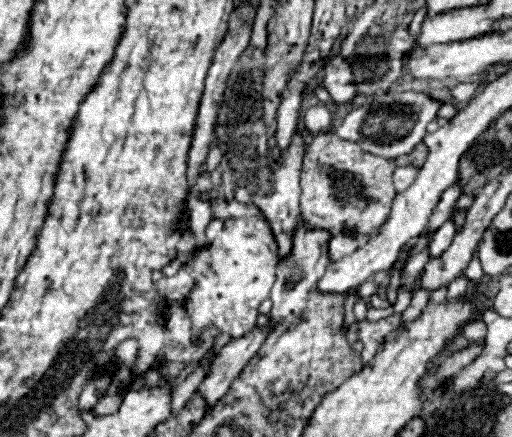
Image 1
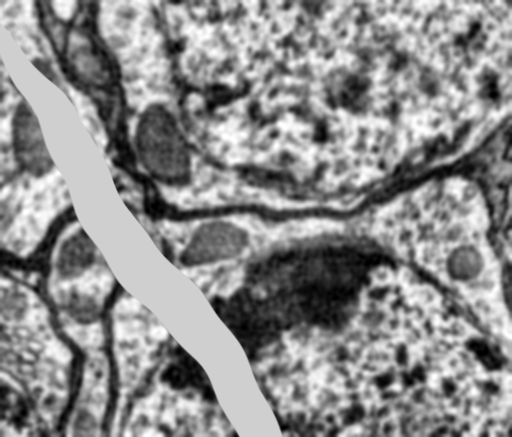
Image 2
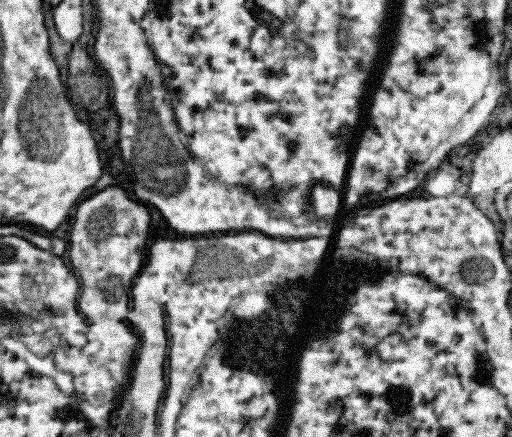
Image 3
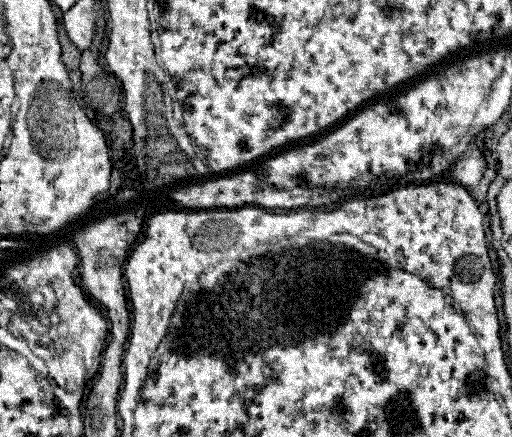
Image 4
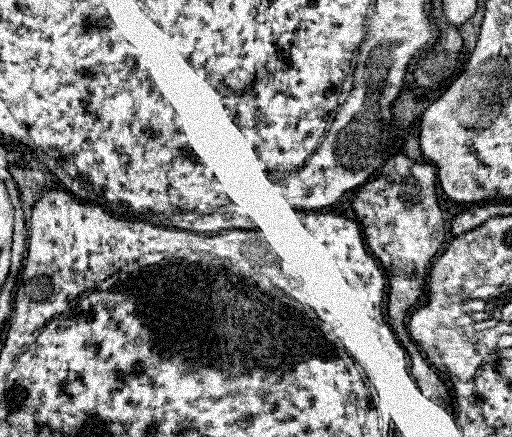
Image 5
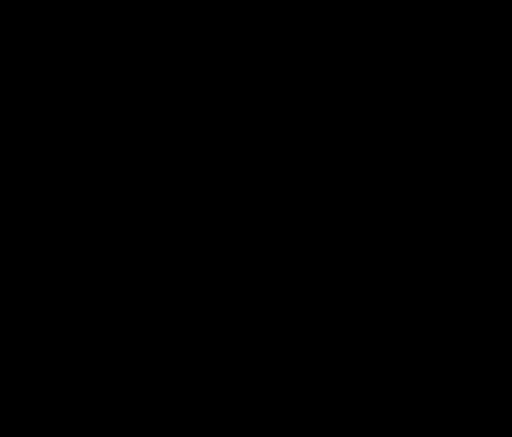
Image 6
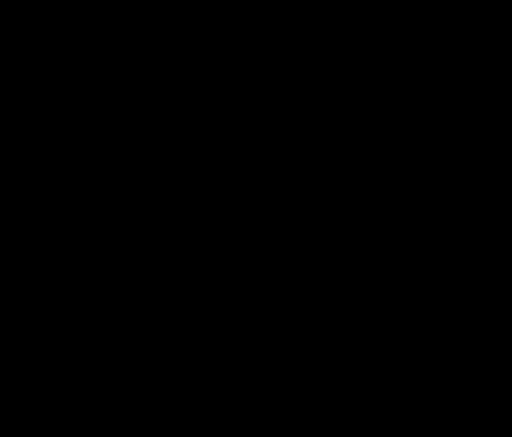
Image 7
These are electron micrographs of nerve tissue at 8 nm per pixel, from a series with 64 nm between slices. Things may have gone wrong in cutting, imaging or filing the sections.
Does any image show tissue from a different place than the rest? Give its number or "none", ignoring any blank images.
1

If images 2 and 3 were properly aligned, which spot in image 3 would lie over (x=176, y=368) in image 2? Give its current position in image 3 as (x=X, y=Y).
(x=236, y=352)

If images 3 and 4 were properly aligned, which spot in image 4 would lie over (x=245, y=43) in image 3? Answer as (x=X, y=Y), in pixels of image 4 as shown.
(x=249, y=52)

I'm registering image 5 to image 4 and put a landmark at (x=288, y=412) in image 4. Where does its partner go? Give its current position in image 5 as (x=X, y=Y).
(x=214, y=431)

